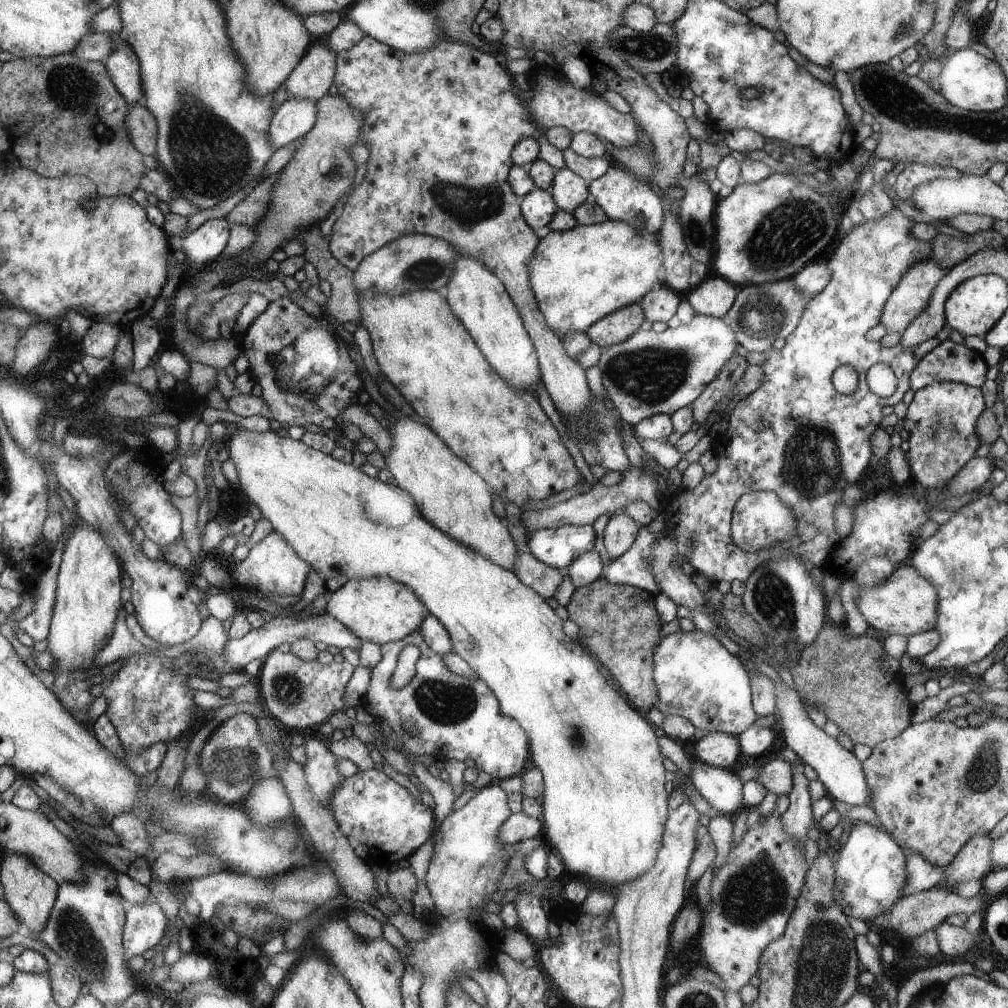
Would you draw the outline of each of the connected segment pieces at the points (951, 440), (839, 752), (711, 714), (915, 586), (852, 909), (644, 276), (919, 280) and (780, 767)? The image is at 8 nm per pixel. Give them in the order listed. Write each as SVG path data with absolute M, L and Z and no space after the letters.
M942 381L932 383L918 389L908 406L902 427L908 431L910 450L906 453L910 470L911 482L920 485L920 488L939 489L972 458L976 449L980 446L978 437L975 435L975 422L982 414L984 407L984 395L980 387L972 385Z
M782 680L780 683L774 682L777 709L780 710L782 720L780 722L782 736L784 736L786 746L794 750L805 764L812 766L818 778L823 782L826 794L850 806L871 806L871 790L868 788L862 763L856 755L842 747L834 737L826 735L822 728L808 718L806 706L796 690L792 690Z
M680 628L677 632L665 636L662 642L657 644L654 651L654 680L657 681L660 697L658 710L665 717L681 716L706 733L720 731L739 735L760 717L754 708L752 685L742 661L731 654L714 635L700 629L685 632Z
M912 564L895 566L893 574L881 585L859 589L860 612L864 615L867 624L880 632L908 637L928 632L938 624L938 588L923 577Z
M853 821L850 836L840 843L841 849L837 850L837 903L847 915L861 918L870 926L876 916L881 915L902 898L902 889L906 884L906 859L901 846L882 829L868 821Z
M606 219L595 225L578 225L566 232L550 231L538 243L530 264L530 282L547 323L558 335L572 329L585 331L603 316L639 302L660 280L662 244L657 234L643 235L630 223Z
M933 256L918 259L911 264L901 276L901 281L896 290L888 298L882 309L880 324L886 326L888 334L899 332L902 334L908 325L929 305L932 293L939 282L947 276L949 270L944 268Z
M774 759L759 768L755 778L768 792L788 794L793 788L792 764L781 759Z

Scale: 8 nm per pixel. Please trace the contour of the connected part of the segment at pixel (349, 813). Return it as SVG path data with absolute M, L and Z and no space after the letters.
M368 769L367 771L358 771L351 777L345 779L335 788L329 808L333 817L336 819L340 830L350 841L352 848L356 848L362 843L368 846L368 861L370 864L378 864L383 867L394 868L400 860L406 860L409 856L420 848L428 839L433 836L435 830L435 818L433 810L424 803L412 797L405 787L389 778L384 771Z

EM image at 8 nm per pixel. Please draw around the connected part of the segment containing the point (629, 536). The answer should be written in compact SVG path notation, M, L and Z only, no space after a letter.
M624 511L610 516L603 532L604 546L613 560L620 558L637 540L641 526Z

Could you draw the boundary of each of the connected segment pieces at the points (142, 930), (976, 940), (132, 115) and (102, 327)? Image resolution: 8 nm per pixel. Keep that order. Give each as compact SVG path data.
M152 895L143 903L127 905L122 932L126 958L143 955L146 950L156 948L166 936L169 923Z
M944 921L934 930L937 933L937 939L940 941L942 954L948 958L958 958L966 954L968 950L978 947L982 942L983 930L970 933L965 927L957 927Z
M129 104L125 120L134 146L145 156L157 153L158 125L154 115L144 104Z
M94 321L82 338L83 350L86 355L97 359L112 357L119 341L120 326L102 321Z

